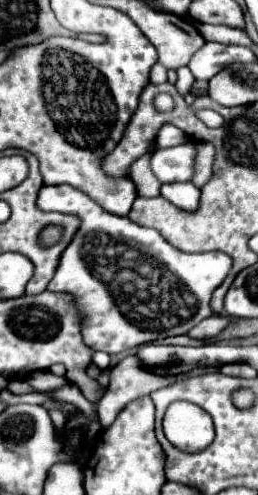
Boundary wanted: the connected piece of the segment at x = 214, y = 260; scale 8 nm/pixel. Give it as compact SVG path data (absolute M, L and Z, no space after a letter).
M43 185L37 197L37 205L43 211L59 211L65 215L79 217L81 225L74 238L60 257L59 267L49 281L49 291L73 293L79 309L83 313L83 339L95 351L105 351L109 355L135 349L143 343L165 339L169 335L183 335L213 315L209 301L211 293L227 277L231 269L231 257L219 251L189 255L171 247L155 229L145 229L135 225L129 217L119 217L105 211L83 191L71 185Z

